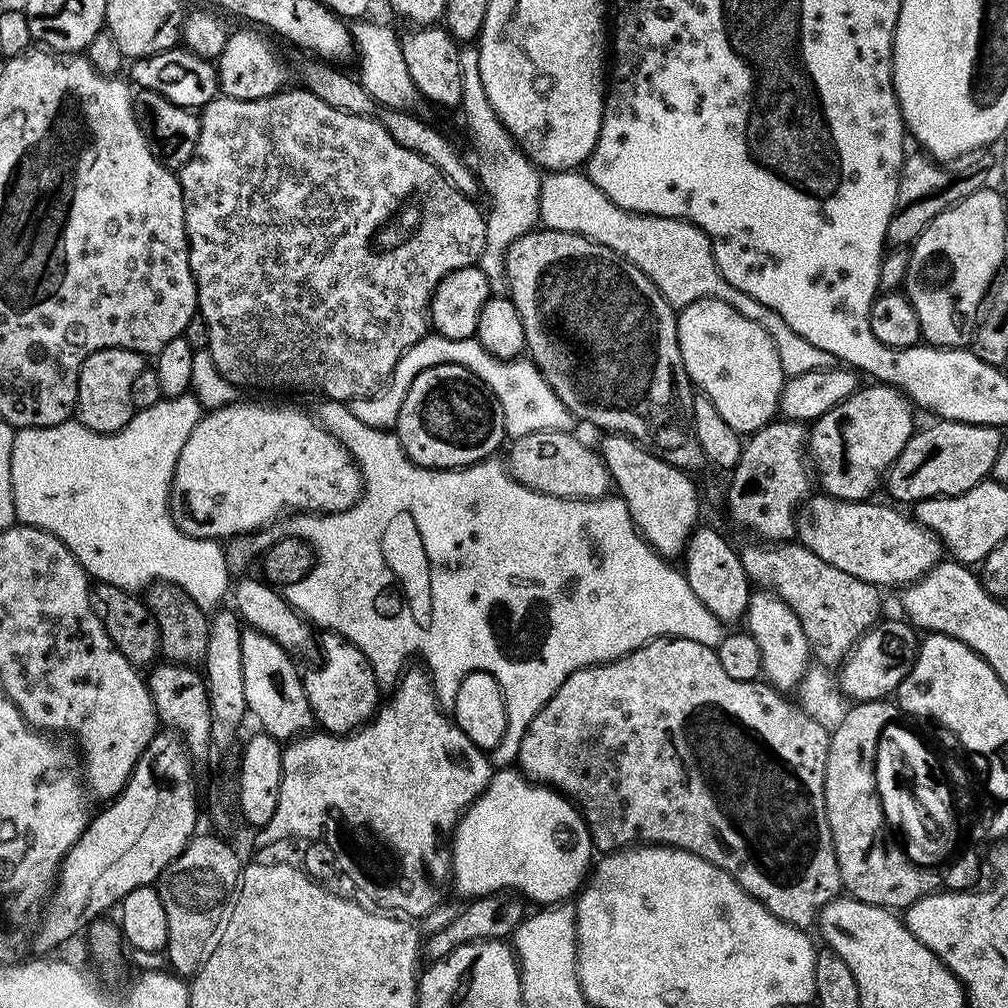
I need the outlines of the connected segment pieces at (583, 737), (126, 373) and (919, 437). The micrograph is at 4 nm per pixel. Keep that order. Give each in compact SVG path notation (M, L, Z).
M660 636L607 664L592 664L588 668L574 670L570 678L558 686L550 702L546 702L546 706L534 714L530 726L524 731L520 740L518 768L529 780L556 789L580 809L584 821L588 823L592 843L601 853L616 852L637 842L655 842L692 852L724 872L729 872L753 900L759 900L779 920L808 930L811 924L813 927L817 923L820 911L842 892L840 867L824 805L826 764L828 752L832 749L832 737L829 730L805 712L799 703L791 704L784 696L787 695L759 679L730 678L716 648L681 636Z
M103 348L91 352L78 374L78 398L75 419L95 432L111 434L122 430L132 420L134 380L146 369L145 357L129 348Z
M938 420L936 424L921 431L915 431L892 467L886 474L886 486L891 494L902 502L915 504L926 497L956 496L972 489L991 475L994 462L1000 456L1004 443L1003 432L995 425L958 423L956 420Z

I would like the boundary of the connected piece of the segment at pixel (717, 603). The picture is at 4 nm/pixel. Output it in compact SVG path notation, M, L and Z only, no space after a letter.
M697 527L688 539L686 575L690 590L694 590L702 606L706 606L720 621L743 621L748 610L748 599L754 591L753 585L748 585L748 572L744 569L739 554L732 549L731 542L718 529L704 527Z

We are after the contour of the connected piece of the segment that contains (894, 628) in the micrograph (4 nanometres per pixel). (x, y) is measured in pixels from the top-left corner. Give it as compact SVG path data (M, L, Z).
M884 618L873 624L839 665L838 683L841 692L852 702L891 697L899 684L910 674L920 650L920 642L917 629L907 619Z

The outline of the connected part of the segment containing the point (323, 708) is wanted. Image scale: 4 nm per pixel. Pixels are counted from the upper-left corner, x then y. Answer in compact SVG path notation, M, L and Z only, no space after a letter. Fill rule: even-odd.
M325 631L319 637L320 665L303 673L304 689L312 706L312 713L319 727L337 736L347 736L368 723L376 715L381 703L382 682L374 674L374 666L345 636Z

